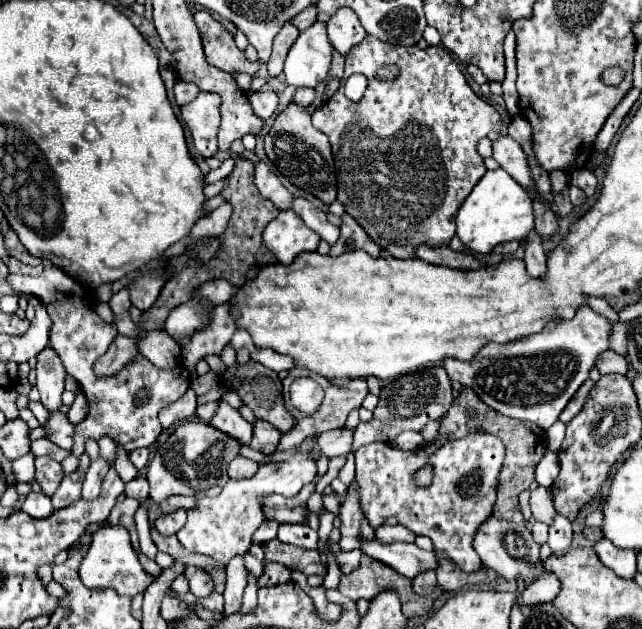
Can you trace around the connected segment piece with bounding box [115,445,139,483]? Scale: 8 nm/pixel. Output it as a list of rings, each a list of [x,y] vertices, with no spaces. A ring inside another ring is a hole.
[[[117,445],[117,451],[119,451],[119,457],[117,457],[117,461],[115,461],[115,469],[117,469],[119,477],[127,483],[127,481],[135,479],[135,477],[139,475],[139,471],[137,471],[137,469],[133,467],[133,463],[127,459],[127,453],[123,451],[123,447]]]

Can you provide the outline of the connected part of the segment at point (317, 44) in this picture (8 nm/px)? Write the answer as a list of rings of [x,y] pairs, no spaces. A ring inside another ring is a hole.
[[[323,23],[301,31],[285,61],[285,77],[291,87],[317,87],[327,79],[333,45]]]

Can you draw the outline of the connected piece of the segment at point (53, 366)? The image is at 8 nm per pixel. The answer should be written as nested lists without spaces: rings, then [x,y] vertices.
[[[47,347],[37,355],[37,389],[41,393],[41,403],[49,411],[57,411],[61,407],[61,393],[65,391],[67,371],[59,359],[59,355]]]

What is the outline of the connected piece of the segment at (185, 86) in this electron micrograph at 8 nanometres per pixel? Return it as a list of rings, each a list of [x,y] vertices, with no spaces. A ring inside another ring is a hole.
[[[185,81],[175,83],[175,101],[179,107],[193,101],[197,95],[199,95],[199,87],[195,83],[185,83]]]

